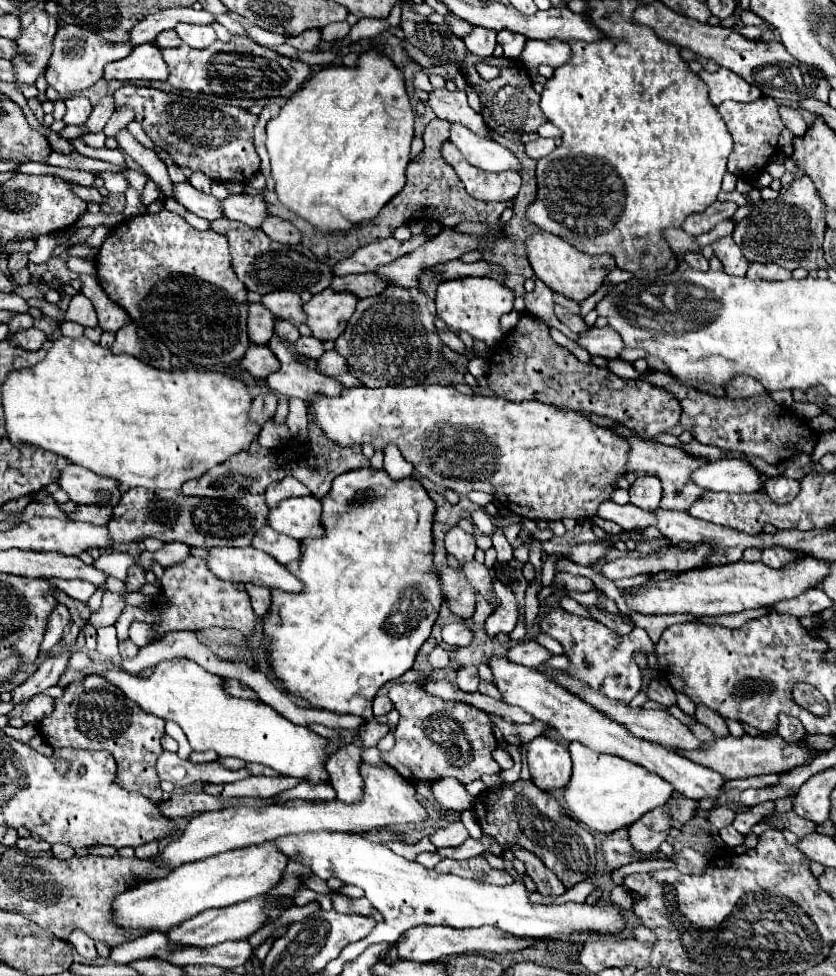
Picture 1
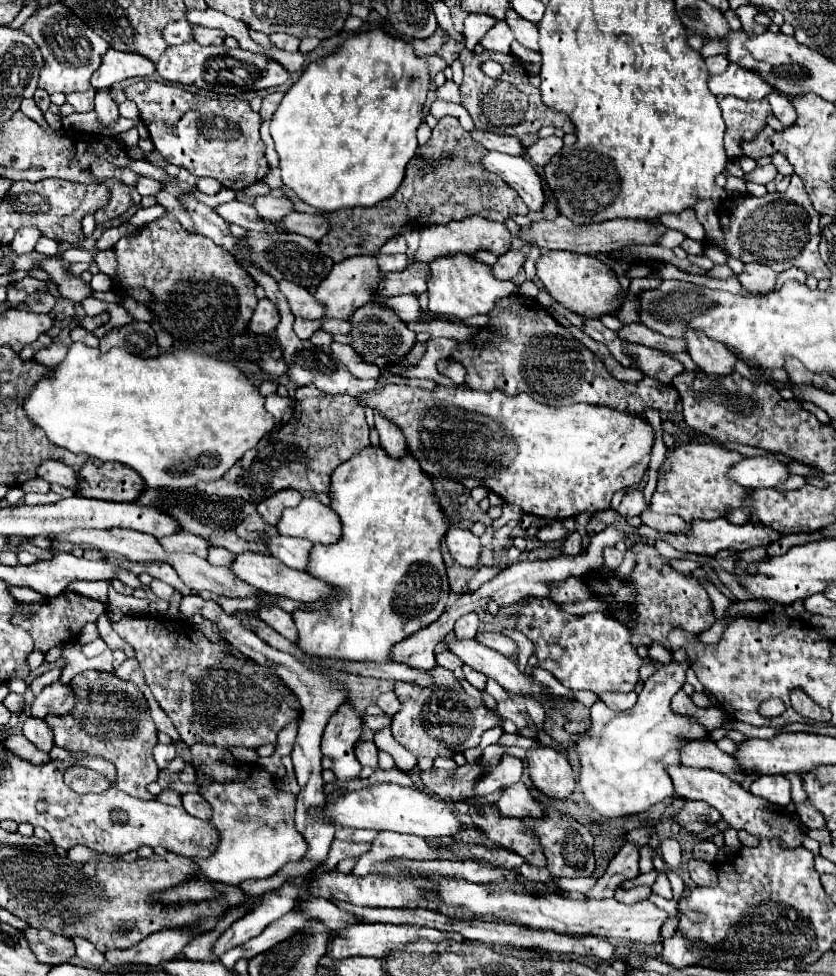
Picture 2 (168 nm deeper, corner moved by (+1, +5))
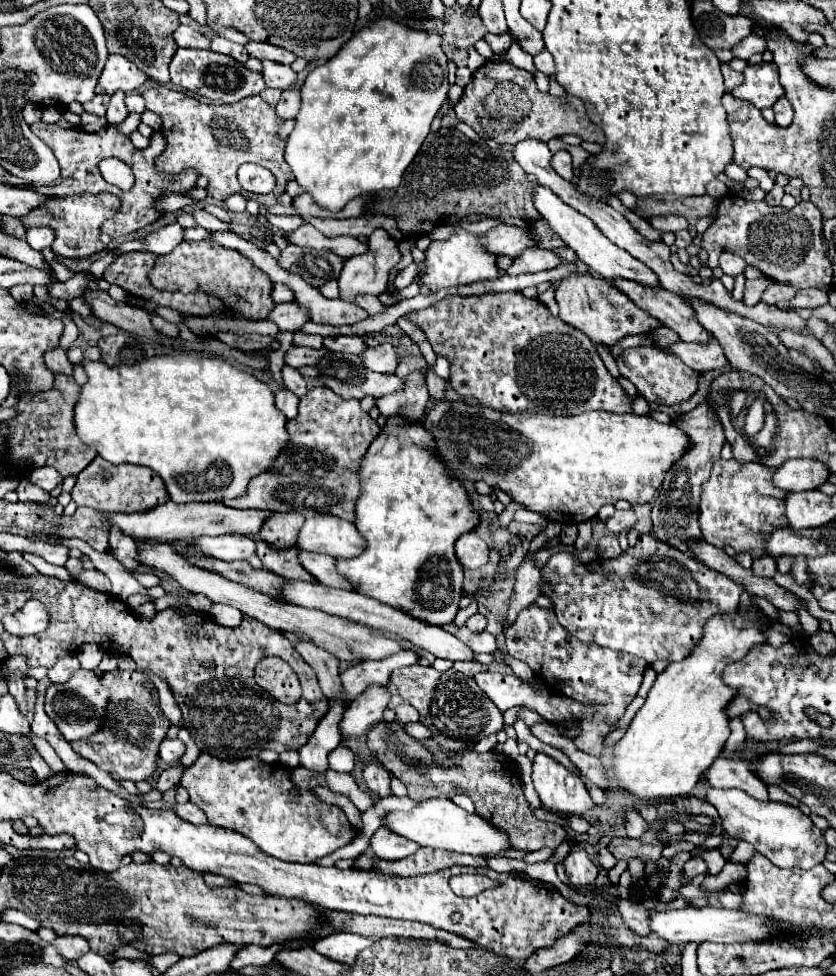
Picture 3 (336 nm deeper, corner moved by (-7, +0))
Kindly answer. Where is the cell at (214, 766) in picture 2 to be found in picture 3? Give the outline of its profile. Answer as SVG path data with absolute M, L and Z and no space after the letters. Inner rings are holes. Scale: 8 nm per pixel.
M203 752L193 766L189 766L183 776L181 784L189 790L189 800L195 802L205 814L209 824L215 826L241 826L241 834L251 838L265 854L275 856L285 862L299 862L299 864L313 864L317 858L331 854L333 850L345 846L355 838L351 824L347 822L345 814L321 802L313 790L301 790L291 784L289 776L283 776L283 766L273 768L265 764L261 758L243 758L243 760L219 760L207 752ZM315 806L323 806L323 818L315 818Z

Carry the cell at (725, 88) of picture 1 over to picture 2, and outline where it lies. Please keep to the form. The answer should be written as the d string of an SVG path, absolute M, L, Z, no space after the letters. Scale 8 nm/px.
M731 63L725 73L713 75L709 79L709 89L715 97L735 95L739 99L763 99L773 91L759 73L751 73L735 63Z

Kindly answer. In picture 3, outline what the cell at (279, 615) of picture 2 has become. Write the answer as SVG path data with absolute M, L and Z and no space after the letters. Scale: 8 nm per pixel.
M297 636L295 650L305 658L307 664L313 666L323 694L331 698L339 690L339 658L301 636Z

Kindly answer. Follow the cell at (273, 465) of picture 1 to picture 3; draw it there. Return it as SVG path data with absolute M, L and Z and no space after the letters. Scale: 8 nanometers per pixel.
M317 386L317 388L311 388L311 390L301 398L299 414L297 414L297 418L293 418L291 422L287 422L287 430L289 430L289 442L287 442L285 448L279 450L279 454L277 454L275 462L271 464L271 468L265 470L265 472L261 472L259 476L255 476L255 478L249 482L247 492L245 492L243 496L233 498L233 500L221 500L221 502L227 504L227 506L233 506L233 508L255 508L255 510L267 510L267 512L295 512L295 510L299 510L299 514L303 514L303 516L311 516L311 514L335 514L335 516L339 516L339 518L343 518L343 520L351 520L351 522L353 522L353 520L355 520L355 498L359 496L359 478L357 478L359 462L361 462L363 454L367 452L369 444L371 444L371 442L377 438L377 434L381 432L379 426L375 424L375 420L361 408L361 402L359 402L359 400L343 400L343 398L339 398L333 390L327 390L325 386Z

